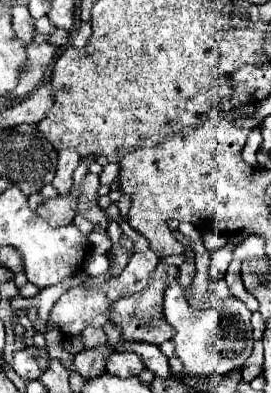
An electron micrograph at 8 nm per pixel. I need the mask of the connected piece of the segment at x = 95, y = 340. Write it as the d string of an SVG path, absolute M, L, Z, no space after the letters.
M92 326L92 328L86 328L82 332L82 342L84 342L84 348L98 348L98 346L108 346L112 350L116 350L116 346L108 340L108 336L104 334L104 326Z

